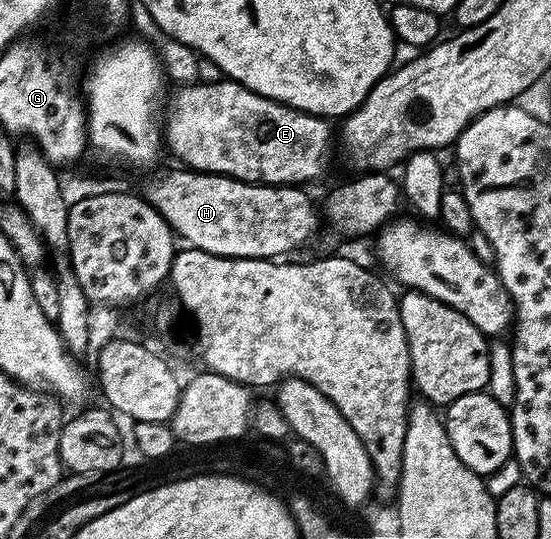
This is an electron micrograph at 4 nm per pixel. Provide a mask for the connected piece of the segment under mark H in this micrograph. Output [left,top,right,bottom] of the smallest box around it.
[145,167,321,259]

